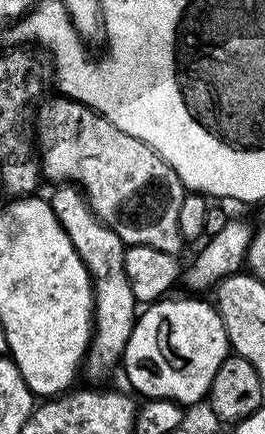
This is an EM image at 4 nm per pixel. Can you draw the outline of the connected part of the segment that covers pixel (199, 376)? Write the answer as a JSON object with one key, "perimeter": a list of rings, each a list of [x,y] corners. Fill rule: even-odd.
{"perimeter":[[[162,297],[146,306],[137,316],[133,332],[125,346],[123,367],[132,390],[145,399],[174,399],[176,403],[190,405],[206,398],[211,389],[211,381],[215,381],[215,373],[219,365],[231,354],[227,329],[221,320],[216,306],[212,302],[204,303],[204,298],[173,299]]]}

